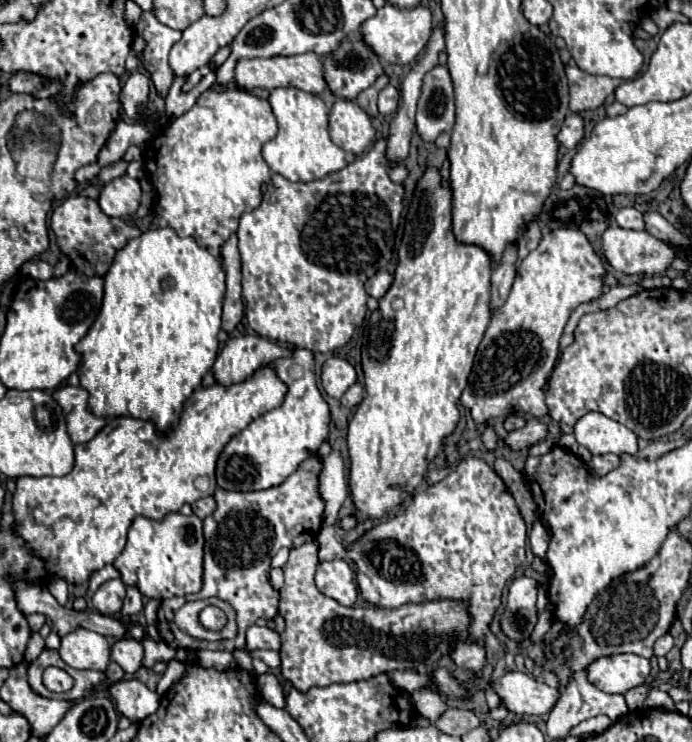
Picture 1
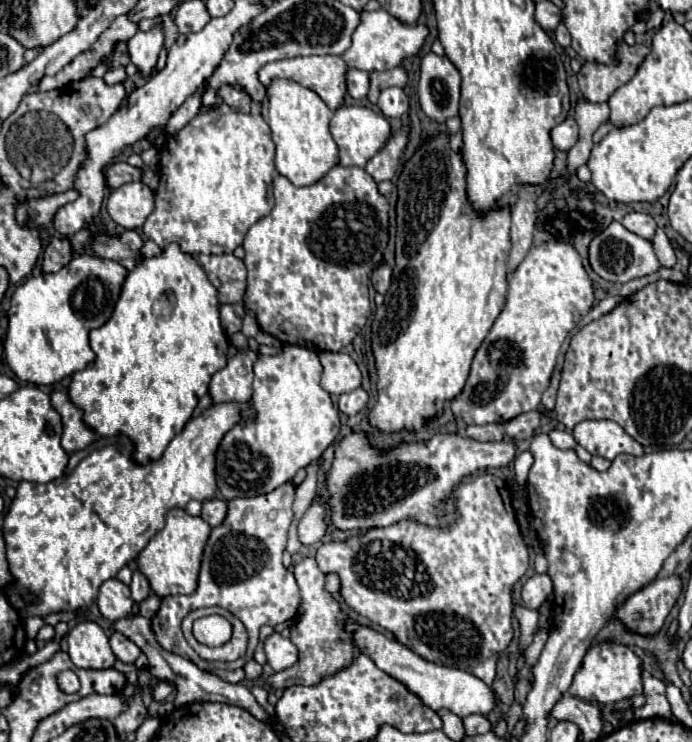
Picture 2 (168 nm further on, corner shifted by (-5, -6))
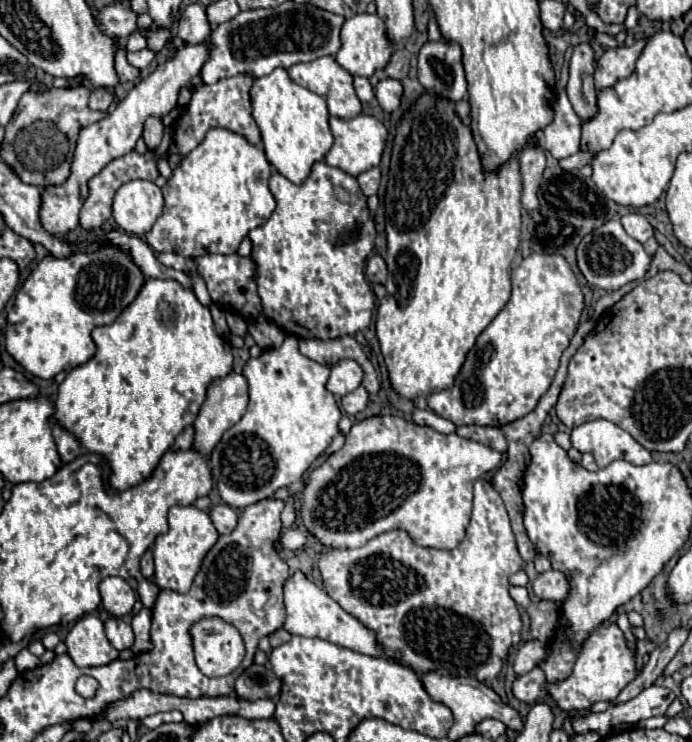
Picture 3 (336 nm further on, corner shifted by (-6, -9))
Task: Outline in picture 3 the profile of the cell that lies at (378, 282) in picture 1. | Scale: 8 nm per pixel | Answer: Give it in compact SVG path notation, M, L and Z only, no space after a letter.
M372 254L366 262L366 278L372 282L372 284L384 284L386 282L386 262L382 260L382 256L378 254Z

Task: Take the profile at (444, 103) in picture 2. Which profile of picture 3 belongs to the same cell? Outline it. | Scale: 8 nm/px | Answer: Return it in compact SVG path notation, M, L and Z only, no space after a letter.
M440 38L438 42L426 42L420 48L418 54L418 78L422 86L430 92L436 92L438 96L446 96L454 102L458 102L466 94L466 78L464 78L464 66L462 66L462 48L456 42Z

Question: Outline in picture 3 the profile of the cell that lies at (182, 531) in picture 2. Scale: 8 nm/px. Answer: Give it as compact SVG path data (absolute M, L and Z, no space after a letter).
M194 504L190 506L174 506L168 512L168 532L160 534L154 542L154 564L156 564L156 584L158 588L170 588L176 592L188 592L194 576L200 570L200 564L208 550L216 544L218 540L218 530L214 528L210 514L206 510L196 508Z

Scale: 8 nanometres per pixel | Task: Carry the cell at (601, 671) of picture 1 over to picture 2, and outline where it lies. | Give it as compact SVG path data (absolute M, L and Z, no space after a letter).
M611 643L593 645L583 659L581 671L575 673L569 693L585 701L591 701L593 697L601 705L641 695L643 693L643 661L629 647L623 647L623 645L611 645Z

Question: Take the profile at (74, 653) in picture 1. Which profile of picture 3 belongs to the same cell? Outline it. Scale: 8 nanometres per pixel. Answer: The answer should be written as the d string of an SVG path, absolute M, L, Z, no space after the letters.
M82 616L68 632L64 644L76 666L104 666L118 658L118 650L104 634L102 620L98 616Z

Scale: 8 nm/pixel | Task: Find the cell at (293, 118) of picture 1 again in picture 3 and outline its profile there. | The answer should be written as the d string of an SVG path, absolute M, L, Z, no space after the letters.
M278 68L268 76L256 78L250 90L252 118L256 120L268 162L294 184L300 184L314 162L322 160L334 144L328 126L328 108L322 96L290 80L286 68Z

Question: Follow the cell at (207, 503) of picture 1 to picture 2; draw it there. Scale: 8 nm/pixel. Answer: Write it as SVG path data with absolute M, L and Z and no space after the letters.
M209 499L203 503L201 519L205 519L205 523L209 523L211 527L221 525L225 515L227 515L227 503L223 499Z

